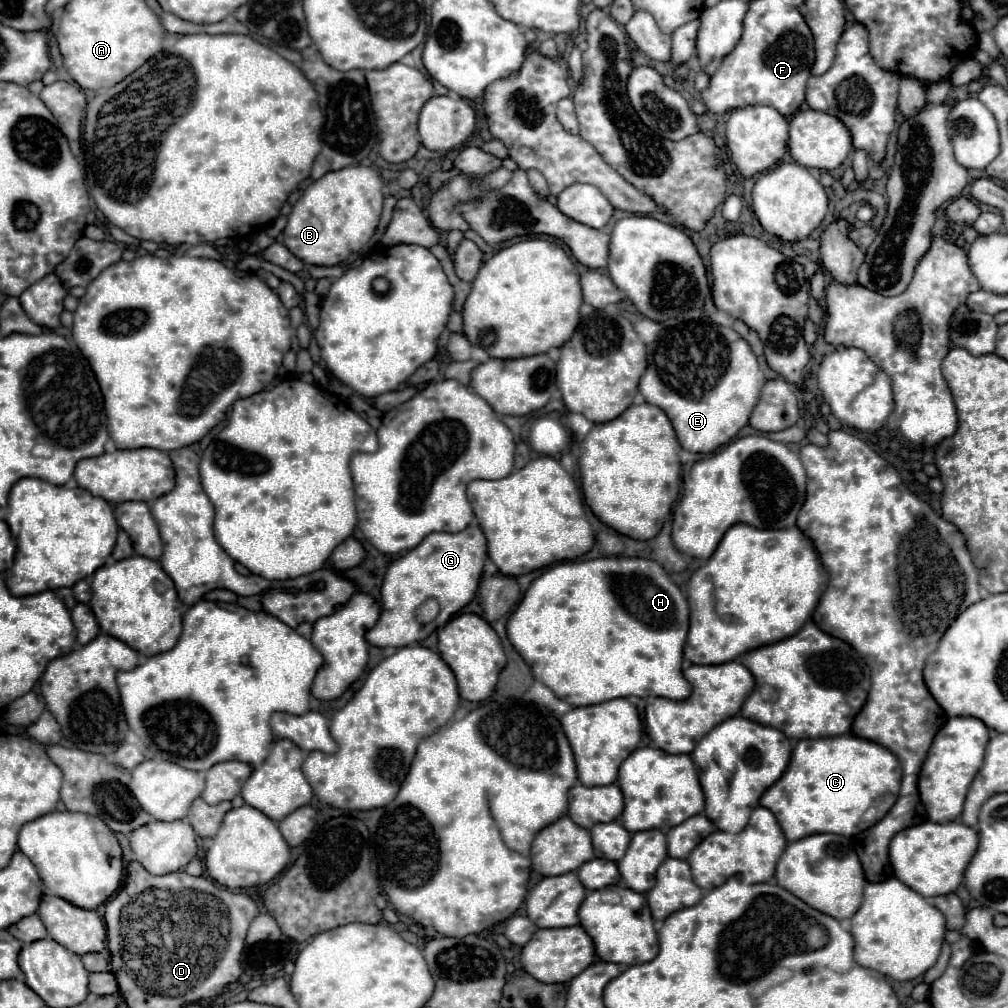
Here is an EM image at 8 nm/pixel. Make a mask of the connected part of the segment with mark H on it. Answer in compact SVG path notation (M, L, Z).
M595 558L595 560L585 560L585 562L561 562L551 566L547 572L543 572L539 578L535 578L525 592L523 600L511 614L507 622L507 636L515 650L525 658L525 662L531 666L531 672L535 680L543 682L547 688L555 692L557 698L573 704L573 706L591 706L591 704L601 704L613 698L627 698L627 696L663 696L669 700L685 700L691 694L689 682L685 682L683 672L681 672L681 662L683 662L683 644L687 636L687 626L689 626L689 606L681 590L671 582L667 572L653 560L643 560L643 558Z

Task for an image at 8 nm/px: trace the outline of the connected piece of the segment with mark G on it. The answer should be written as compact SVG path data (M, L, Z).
M469 524L457 534L433 532L417 548L409 550L401 558L393 560L385 572L381 584L381 602L383 612L377 620L377 626L367 632L367 642L377 648L403 648L417 642L417 620L415 608L419 608L427 598L435 598L441 604L439 616L433 620L433 630L447 624L447 620L465 608L477 592L483 564L487 560L487 542L485 534L477 524Z

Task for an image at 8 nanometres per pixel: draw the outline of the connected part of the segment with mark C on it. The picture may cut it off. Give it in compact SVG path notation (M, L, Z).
M843 734L833 738L799 740L785 774L761 796L761 806L769 808L775 814L789 842L821 832L855 836L877 824L891 810L899 796L899 788L901 788L901 764L889 750L885 750L885 746L857 738L855 734Z

